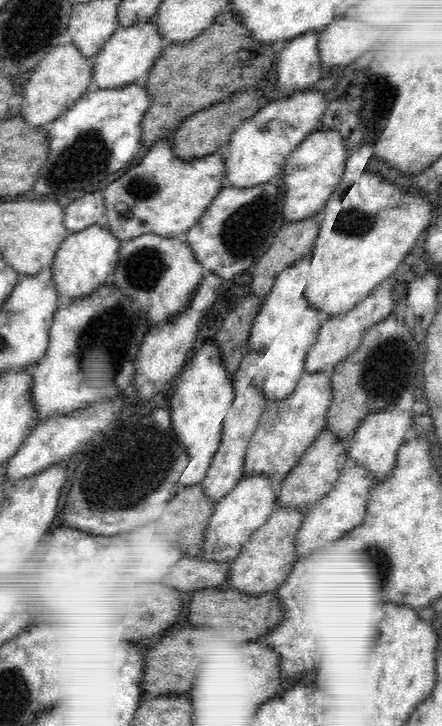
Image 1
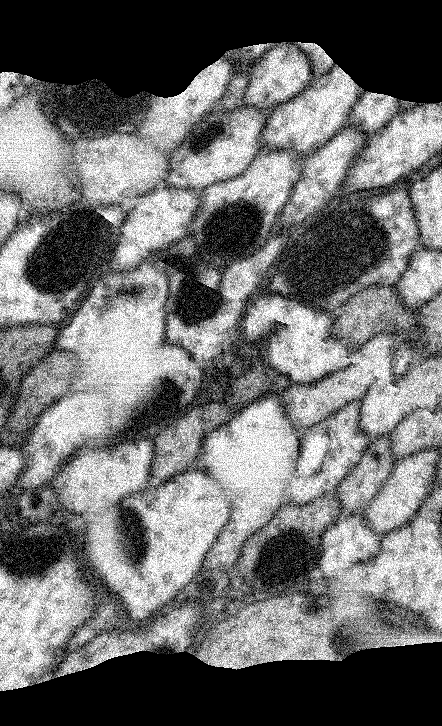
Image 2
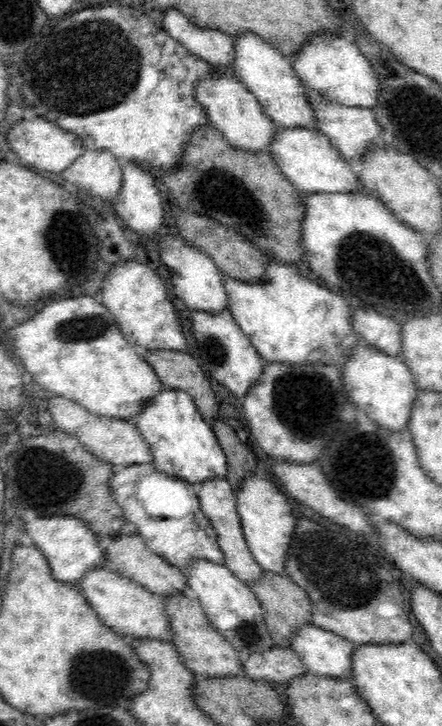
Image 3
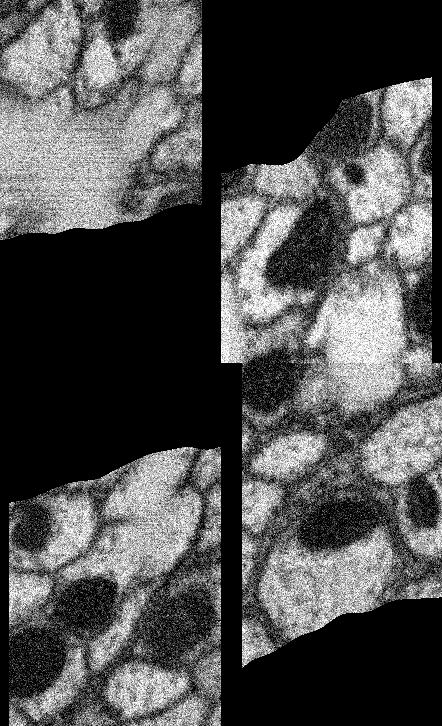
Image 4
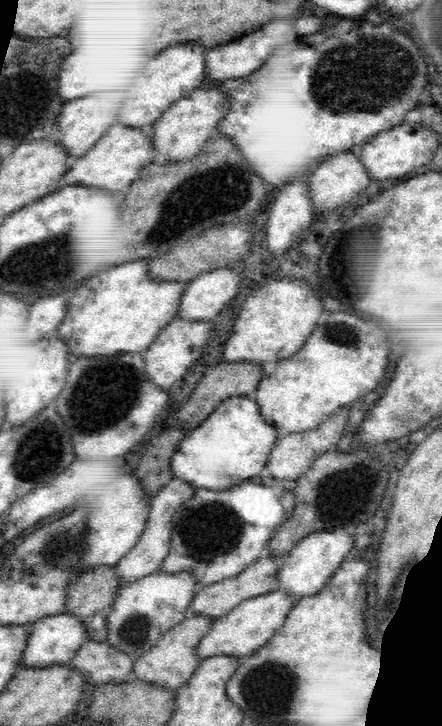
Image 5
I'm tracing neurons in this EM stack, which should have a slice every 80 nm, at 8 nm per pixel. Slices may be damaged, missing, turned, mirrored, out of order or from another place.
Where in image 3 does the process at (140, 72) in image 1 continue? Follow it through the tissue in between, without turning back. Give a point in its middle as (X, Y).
(306, 158)

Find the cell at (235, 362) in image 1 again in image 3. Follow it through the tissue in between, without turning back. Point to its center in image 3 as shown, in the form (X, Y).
(237, 460)

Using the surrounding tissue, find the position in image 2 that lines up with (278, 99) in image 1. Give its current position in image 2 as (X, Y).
(13, 455)

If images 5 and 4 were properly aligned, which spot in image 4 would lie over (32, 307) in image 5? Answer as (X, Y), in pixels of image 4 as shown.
(358, 224)

